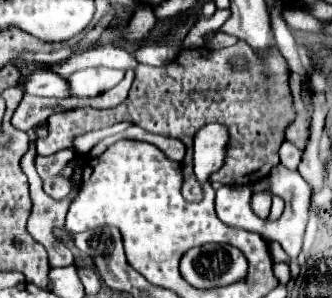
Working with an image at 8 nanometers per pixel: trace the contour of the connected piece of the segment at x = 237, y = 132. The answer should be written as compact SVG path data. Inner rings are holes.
M238 41L222 51L202 49L182 49L176 61L162 67L138 65L138 77L130 89L128 99L114 109L72 109L58 111L48 117L48 135L38 139L40 155L54 155L63 149L76 153L72 141L78 133L88 133L102 129L120 121L130 121L150 133L176 137L186 149L188 157L184 161L184 199L202 201L202 187L192 169L192 141L200 127L218 121L230 131L230 147L226 153L226 163L211 175L211 182L224 185L248 185L266 177L270 169L280 163L278 149L284 143L286 127L296 119L292 109L292 93L288 87L288 65L276 47L270 49L268 59L258 59L250 45ZM230 59L246 59L244 69L234 69ZM236 141L236 149L234 149Z

